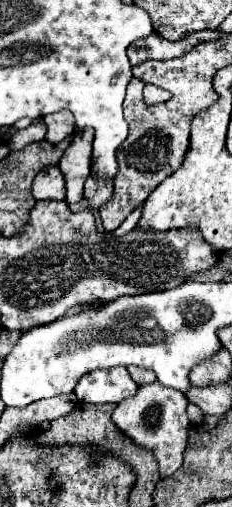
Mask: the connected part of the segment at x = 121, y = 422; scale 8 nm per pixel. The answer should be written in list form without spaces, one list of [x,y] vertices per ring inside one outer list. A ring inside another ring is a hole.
[[[155,380],[153,384],[139,386],[137,392],[121,400],[113,412],[113,422],[121,432],[125,432],[135,442],[139,442],[139,446],[151,448],[151,452],[159,462],[161,478],[173,476],[183,464],[183,452],[187,446],[187,432],[183,432],[183,428],[189,430],[191,426],[185,412],[187,404],[189,400],[179,390],[169,388]]]

